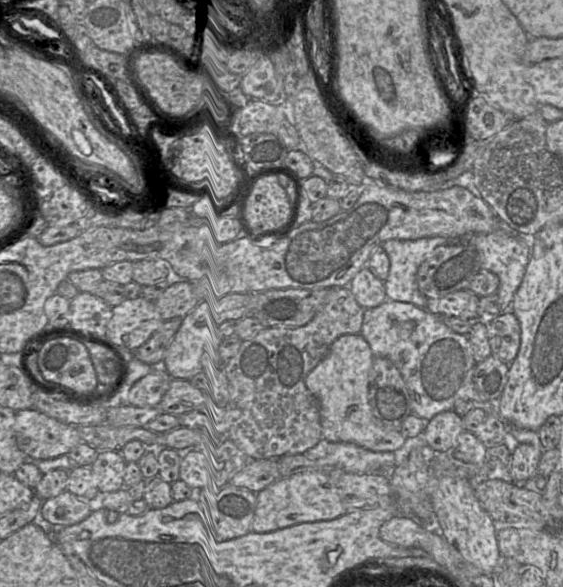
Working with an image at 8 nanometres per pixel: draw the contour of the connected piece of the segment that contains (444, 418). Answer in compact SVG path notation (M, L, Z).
M450 410L430 419L421 437L431 450L450 452L462 432L464 432L462 417L454 410Z

